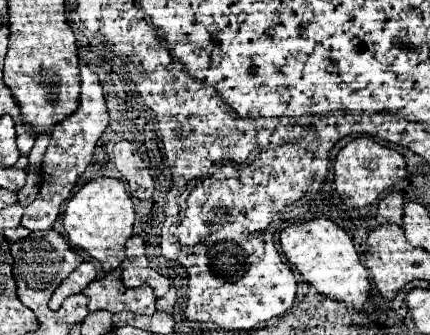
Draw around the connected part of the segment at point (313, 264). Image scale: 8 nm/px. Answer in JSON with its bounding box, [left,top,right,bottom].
[280,217,374,313]

